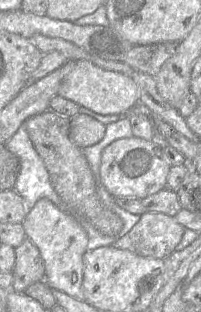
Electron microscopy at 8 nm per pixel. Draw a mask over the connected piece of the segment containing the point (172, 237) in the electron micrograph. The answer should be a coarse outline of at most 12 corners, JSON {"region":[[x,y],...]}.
{"region":[[145,212],[112,246],[164,259],[185,227]]}

